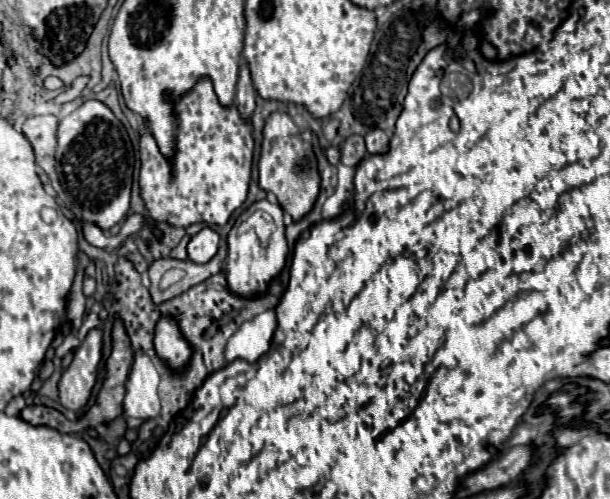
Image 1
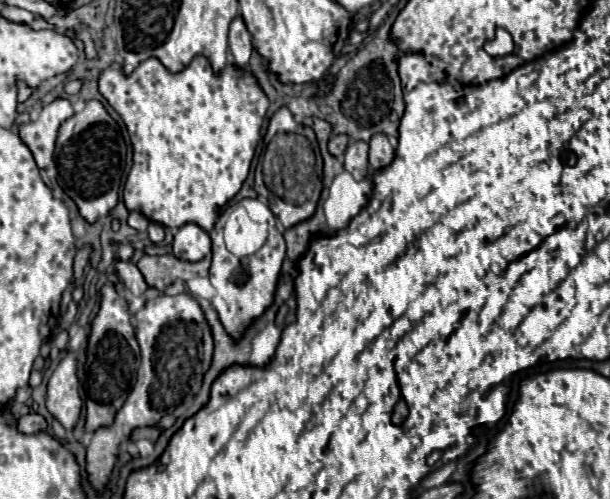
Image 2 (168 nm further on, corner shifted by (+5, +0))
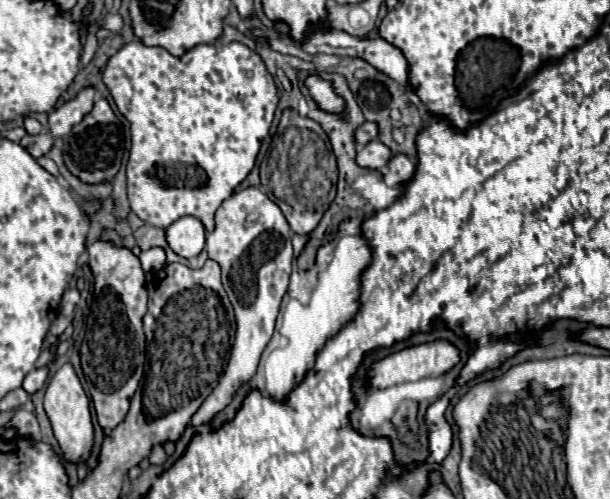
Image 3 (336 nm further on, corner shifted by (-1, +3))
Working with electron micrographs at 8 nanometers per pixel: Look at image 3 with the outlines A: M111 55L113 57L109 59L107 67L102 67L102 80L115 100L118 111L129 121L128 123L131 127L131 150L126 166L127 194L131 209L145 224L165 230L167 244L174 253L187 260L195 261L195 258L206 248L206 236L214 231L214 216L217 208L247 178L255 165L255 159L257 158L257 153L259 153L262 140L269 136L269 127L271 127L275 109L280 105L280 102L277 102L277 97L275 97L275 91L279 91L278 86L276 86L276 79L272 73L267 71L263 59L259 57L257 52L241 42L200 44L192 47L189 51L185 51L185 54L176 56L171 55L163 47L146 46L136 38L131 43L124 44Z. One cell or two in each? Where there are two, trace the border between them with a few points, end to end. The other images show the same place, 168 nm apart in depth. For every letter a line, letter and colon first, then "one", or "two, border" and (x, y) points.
A: two, border (166, 230), (177, 218), (190, 215), (200, 222), (207, 234)

